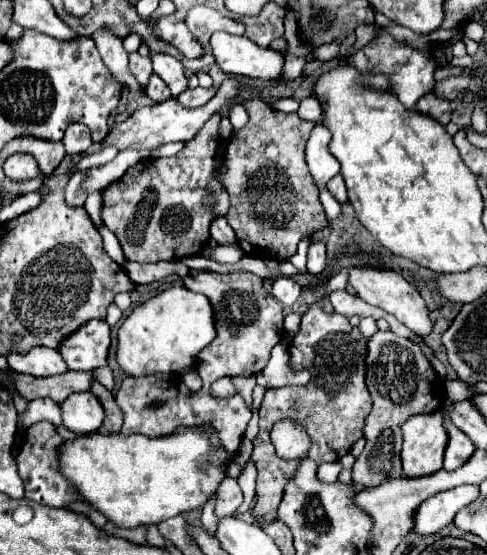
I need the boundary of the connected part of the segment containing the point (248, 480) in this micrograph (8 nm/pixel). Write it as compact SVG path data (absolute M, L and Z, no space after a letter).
M250 458L250 460L246 462L246 466L244 466L244 471L238 477L238 483L244 494L244 502L240 505L235 515L242 514L250 509L255 497L256 476L258 476L256 464L254 464L252 458Z

